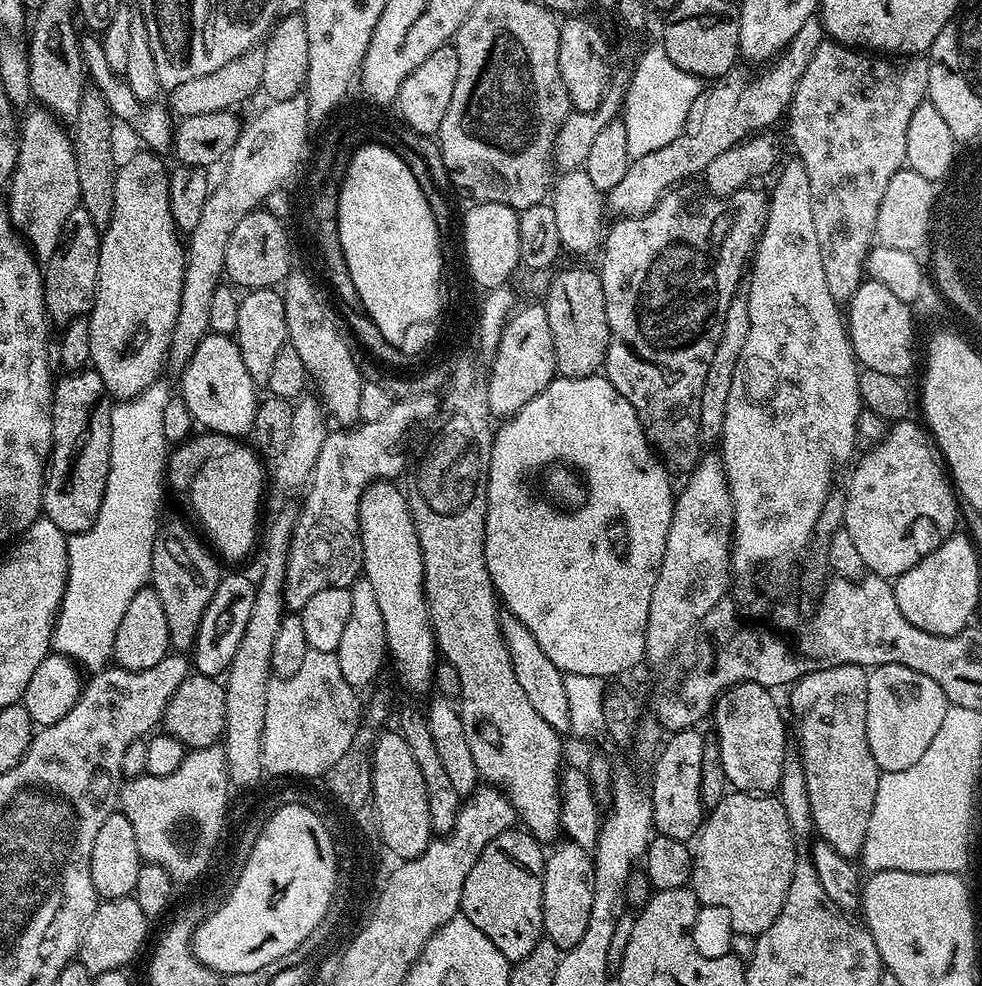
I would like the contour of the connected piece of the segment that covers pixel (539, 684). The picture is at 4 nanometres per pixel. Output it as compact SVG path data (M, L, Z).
M504 614L500 617L500 629L502 638L510 650L510 662L514 666L514 678L518 678L518 686L526 694L526 699L530 701L530 706L542 714L545 722L550 722L550 726L555 732L567 733L571 729L570 705L566 703L566 682L565 673L561 672L550 658L546 658L546 653L542 651L542 646L538 646L534 634L522 626L520 619L511 614Z

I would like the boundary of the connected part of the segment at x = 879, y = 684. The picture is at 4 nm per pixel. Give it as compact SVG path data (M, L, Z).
M896 663L873 669L867 682L866 736L881 773L910 770L926 754L948 707L942 688L932 678Z

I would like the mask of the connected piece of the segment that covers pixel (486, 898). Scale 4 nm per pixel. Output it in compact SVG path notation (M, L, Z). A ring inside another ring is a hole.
M527 830L498 834L498 838L478 854L478 862L474 862L462 886L460 912L502 950L509 962L526 958L544 936L542 877L546 852L540 848L543 848L541 841L535 840Z

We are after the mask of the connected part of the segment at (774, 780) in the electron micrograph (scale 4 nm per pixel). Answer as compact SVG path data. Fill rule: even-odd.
M742 682L724 689L710 713L710 720L716 723L714 739L722 750L722 770L735 791L772 794L780 787L784 749L790 740L784 733L784 716L772 696L767 688Z

